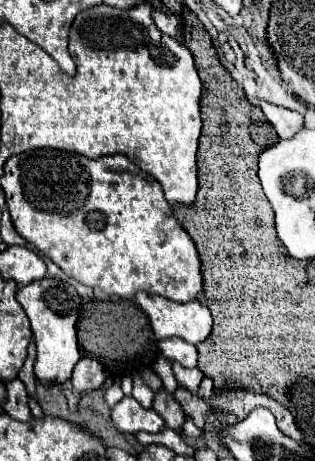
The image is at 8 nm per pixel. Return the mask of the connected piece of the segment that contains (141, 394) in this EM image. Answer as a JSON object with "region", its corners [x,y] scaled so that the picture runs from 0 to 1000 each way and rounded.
{"region":[[[444,811],[422,813],[422,848],[419,859],[457,881],[457,885],[483,885],[483,868],[489,868],[489,850],[457,833]]]}

